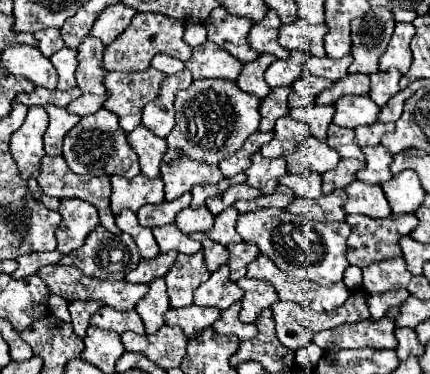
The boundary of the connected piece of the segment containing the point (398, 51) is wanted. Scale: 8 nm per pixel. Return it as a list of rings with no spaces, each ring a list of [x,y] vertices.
[[[412,22],[396,24],[392,40],[380,58],[380,70],[388,70],[394,66],[404,74],[410,68],[410,62],[412,62],[410,40],[412,40],[412,36],[414,36],[414,24]]]

